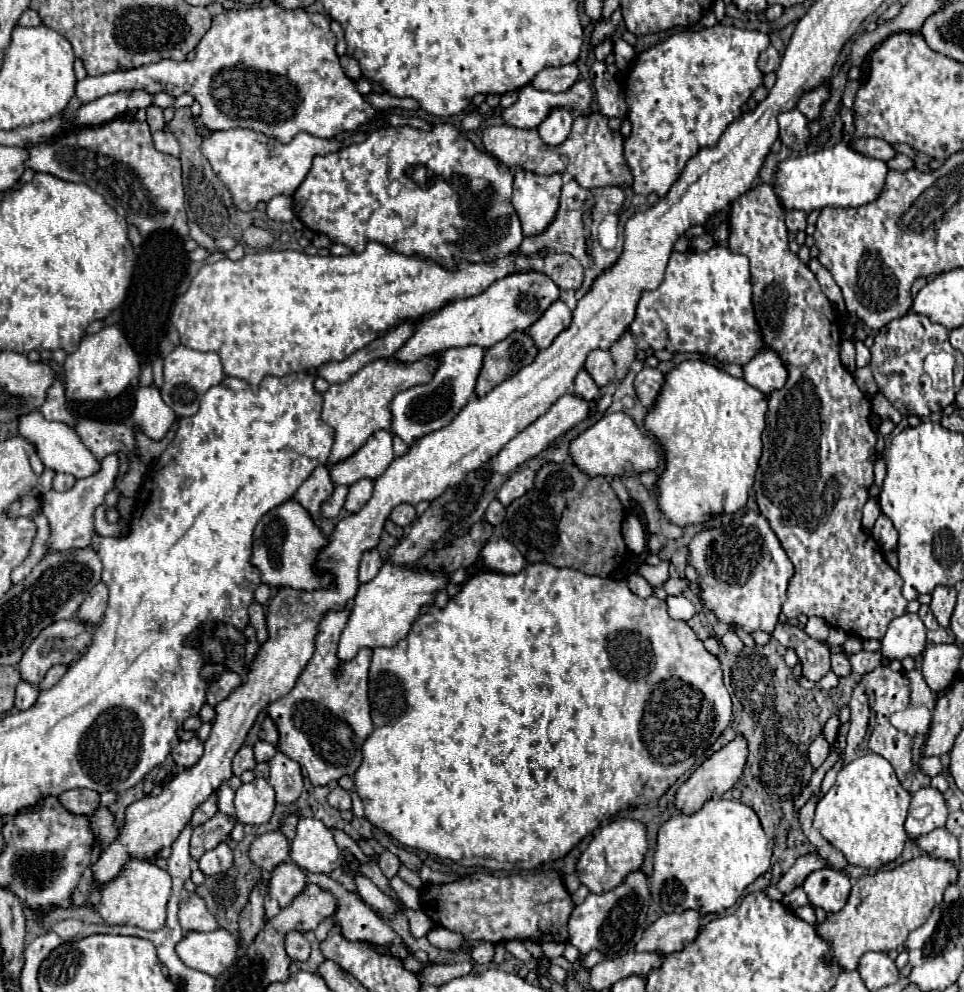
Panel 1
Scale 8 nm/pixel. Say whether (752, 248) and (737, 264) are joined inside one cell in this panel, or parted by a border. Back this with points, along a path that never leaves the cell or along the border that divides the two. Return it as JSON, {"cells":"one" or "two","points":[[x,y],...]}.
{"cells":"two","points":[[729,247],[731,252],[744,254],[749,259],[753,289],[752,303],[756,314],[756,323],[759,323],[760,333],[764,339]]}

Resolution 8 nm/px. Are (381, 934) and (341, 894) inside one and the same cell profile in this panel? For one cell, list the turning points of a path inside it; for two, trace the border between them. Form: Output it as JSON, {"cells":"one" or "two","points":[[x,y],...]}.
{"cells":"one","points":[[382,933]]}

